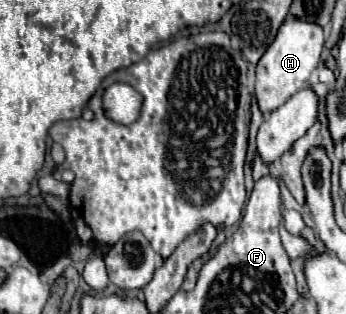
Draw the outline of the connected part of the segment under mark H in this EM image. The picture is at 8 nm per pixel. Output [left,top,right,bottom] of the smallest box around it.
[256,17,326,115]

